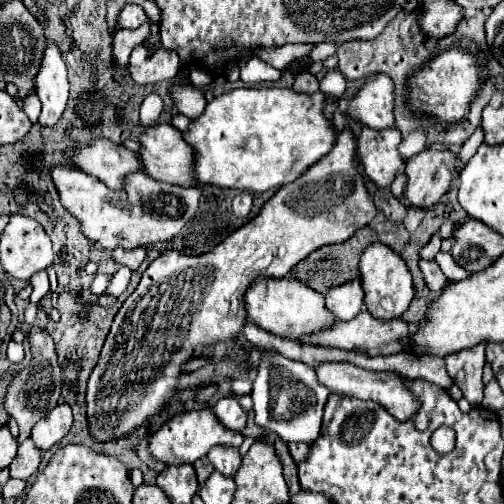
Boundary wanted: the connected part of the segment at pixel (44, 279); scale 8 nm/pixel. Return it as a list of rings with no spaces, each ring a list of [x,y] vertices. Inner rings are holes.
[[[40,270],[36,272],[32,278],[30,278],[30,284],[32,284],[32,294],[30,294],[30,302],[34,304],[40,304],[40,300],[46,296],[46,292],[50,290],[50,282],[48,282],[48,272],[46,270]]]

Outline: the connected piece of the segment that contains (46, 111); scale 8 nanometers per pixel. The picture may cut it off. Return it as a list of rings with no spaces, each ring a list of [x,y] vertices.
[[[48,42],[42,68],[36,76],[36,94],[42,102],[42,114],[38,122],[42,126],[54,126],[68,102],[68,78],[60,50],[52,42]]]

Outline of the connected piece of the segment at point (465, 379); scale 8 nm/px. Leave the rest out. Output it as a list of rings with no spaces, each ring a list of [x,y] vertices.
[[[478,344],[470,350],[460,350],[446,356],[446,370],[454,384],[462,390],[464,398],[472,408],[480,408],[482,404],[482,368],[486,362],[486,344]]]

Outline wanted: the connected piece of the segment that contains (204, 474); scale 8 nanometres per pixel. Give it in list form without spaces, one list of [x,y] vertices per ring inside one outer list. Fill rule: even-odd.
[[[206,456],[198,459],[193,464],[193,466],[196,471],[196,476],[200,489],[204,484],[204,480],[206,480],[206,478],[210,476],[210,474],[214,471],[214,468]]]

